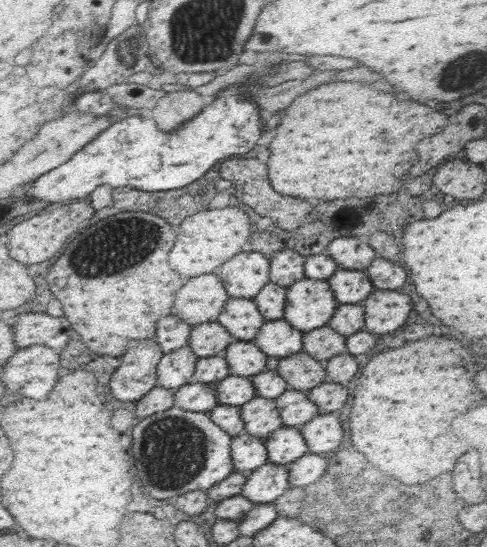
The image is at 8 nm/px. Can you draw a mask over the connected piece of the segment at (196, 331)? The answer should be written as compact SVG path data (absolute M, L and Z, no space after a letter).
M208 322L192 328L188 347L194 350L196 356L206 358L226 350L230 342L236 342L236 338L232 338L224 326L220 326L218 322Z

